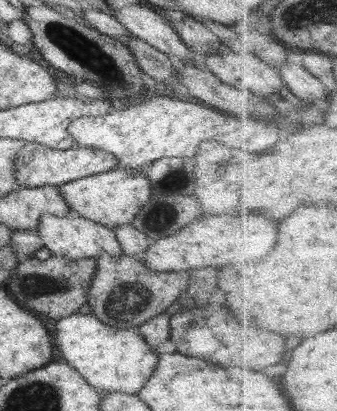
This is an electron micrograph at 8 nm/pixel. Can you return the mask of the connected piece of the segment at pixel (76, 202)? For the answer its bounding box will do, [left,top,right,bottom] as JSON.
[58,167,154,228]

